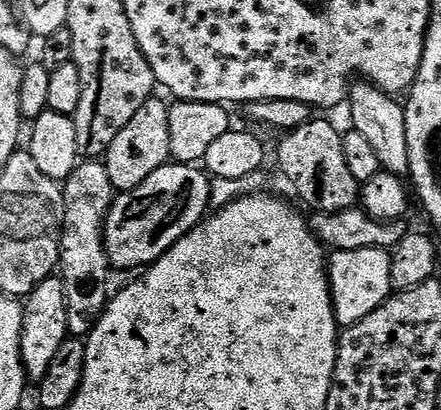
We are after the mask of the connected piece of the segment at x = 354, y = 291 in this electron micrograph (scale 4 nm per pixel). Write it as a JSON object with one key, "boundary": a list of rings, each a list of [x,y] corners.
{"boundary":[[[384,247],[333,251],[327,259],[327,270],[329,292],[333,298],[333,315],[341,329],[353,327],[363,321],[363,317],[375,313],[375,309],[386,303],[393,291],[391,254]]]}

